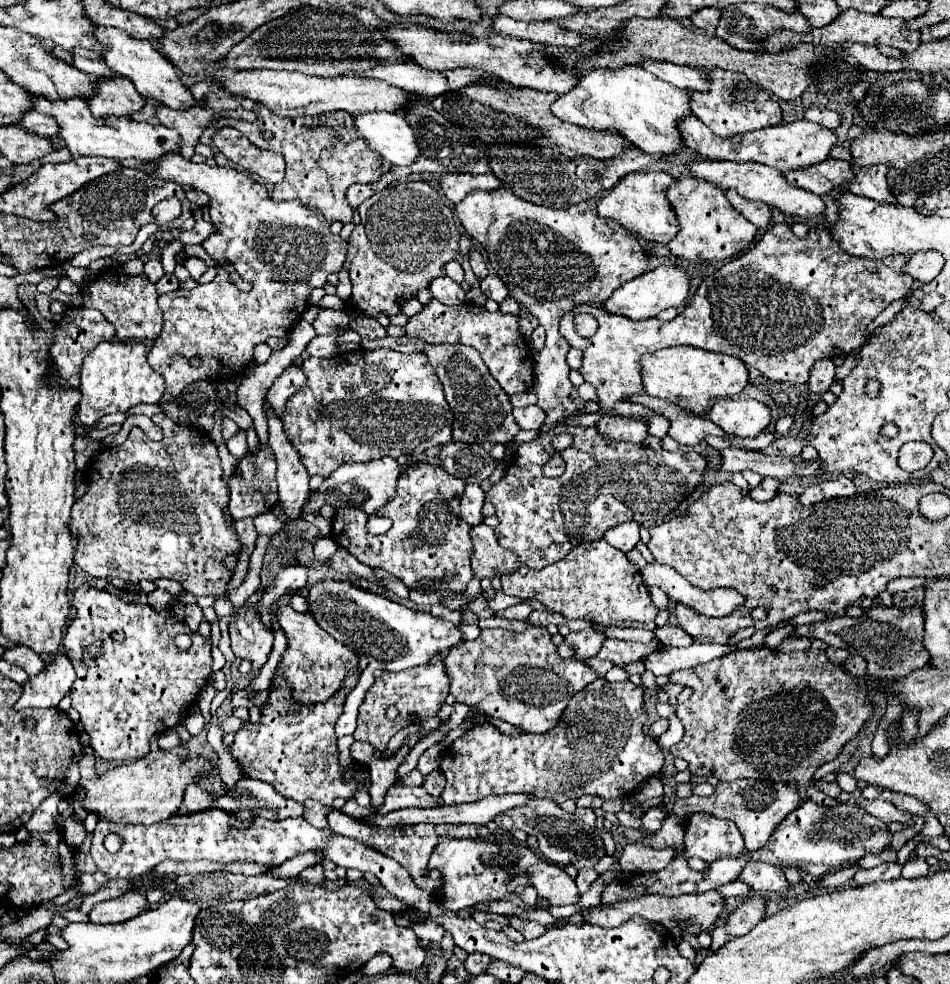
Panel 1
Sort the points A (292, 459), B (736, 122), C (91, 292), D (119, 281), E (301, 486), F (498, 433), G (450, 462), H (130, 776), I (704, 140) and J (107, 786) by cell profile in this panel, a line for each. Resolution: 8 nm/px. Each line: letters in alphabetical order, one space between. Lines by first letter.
A E
B
C D
F
G
H J
I

